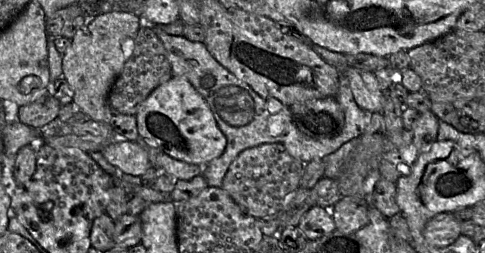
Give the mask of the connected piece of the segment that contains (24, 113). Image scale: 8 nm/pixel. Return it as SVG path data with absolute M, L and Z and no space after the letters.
M48 91L32 103L19 106L16 121L39 129L57 118L61 105Z

